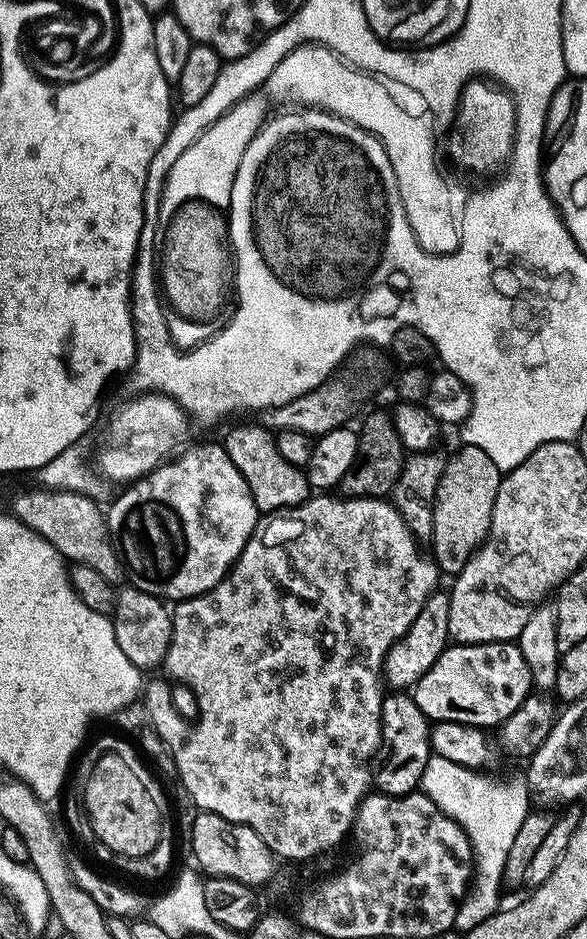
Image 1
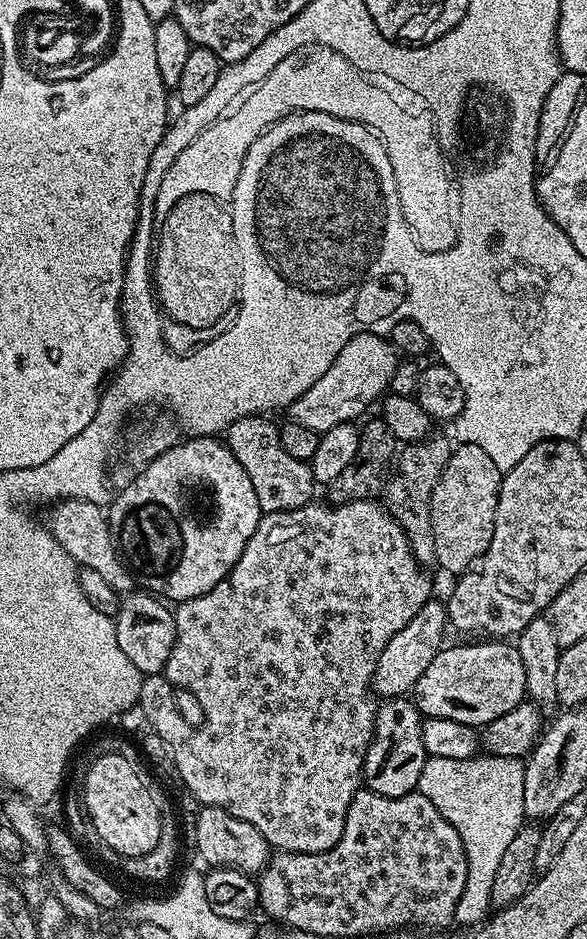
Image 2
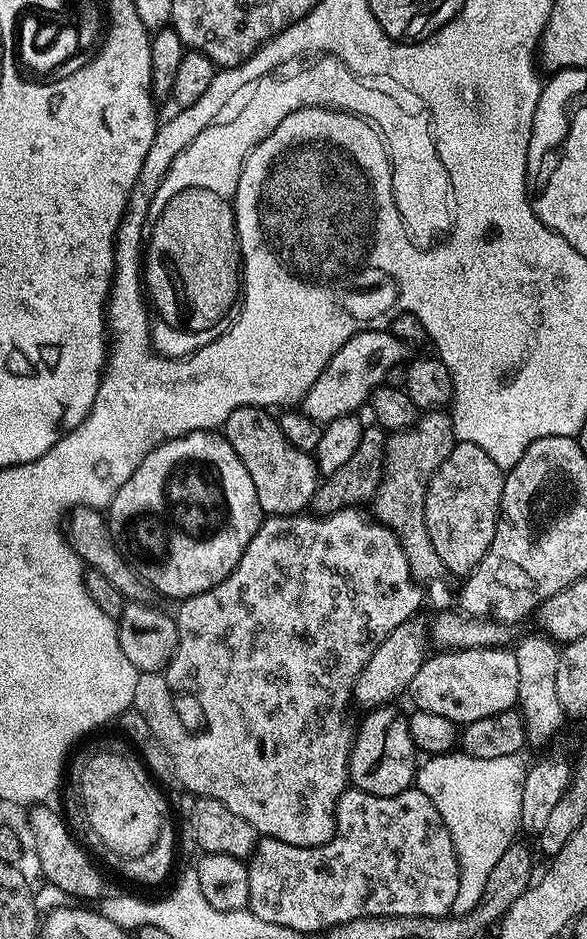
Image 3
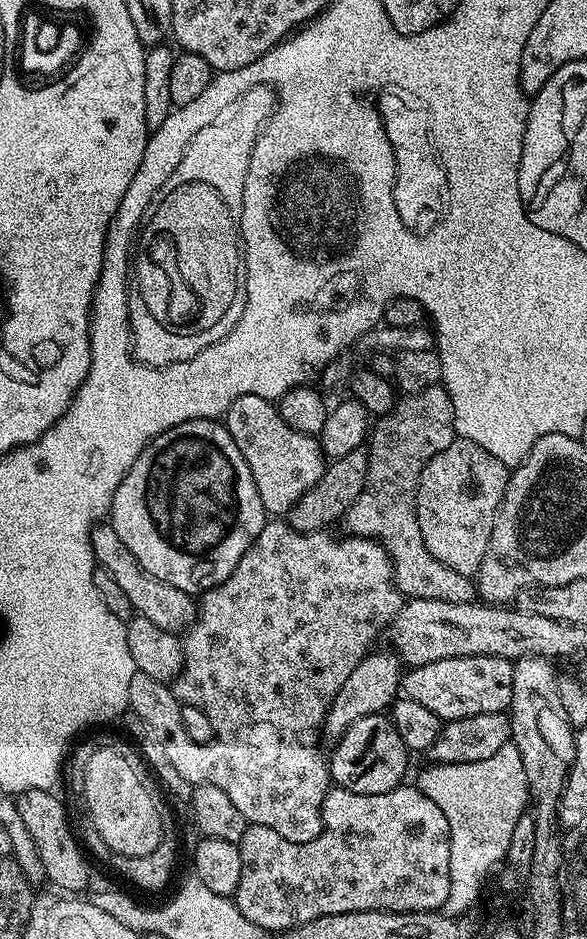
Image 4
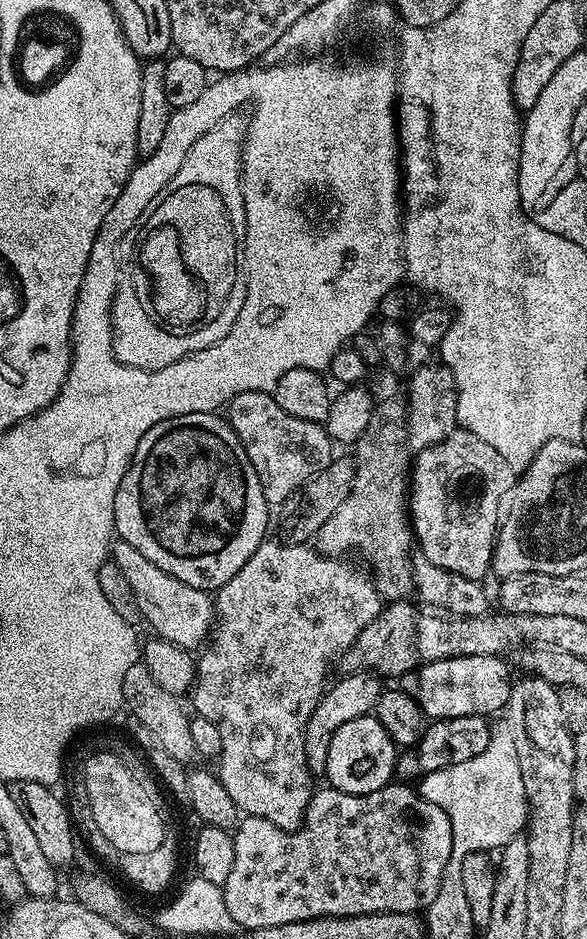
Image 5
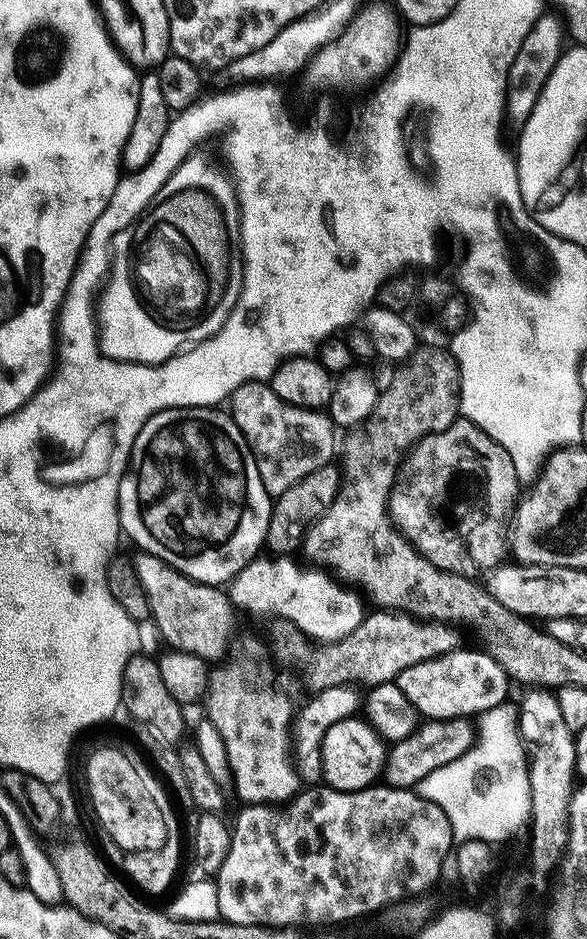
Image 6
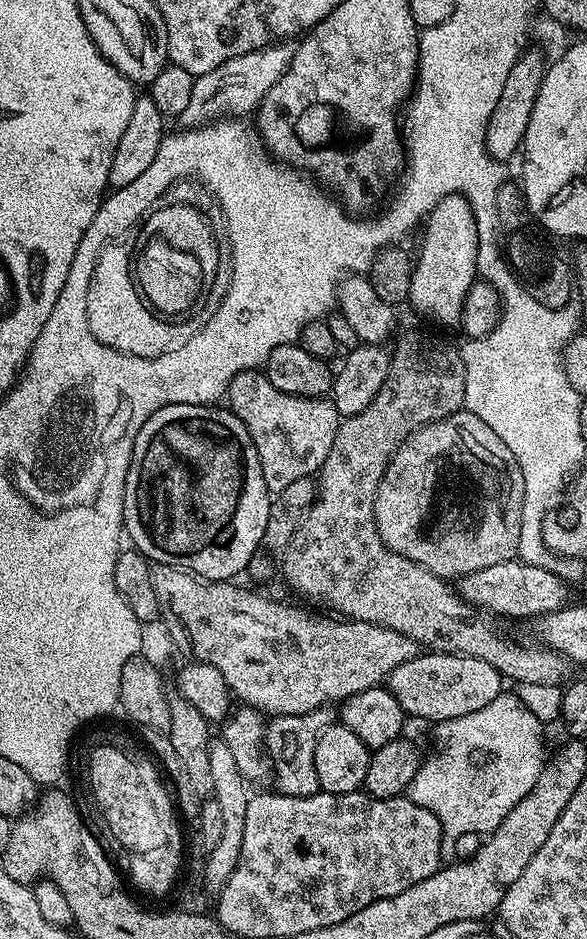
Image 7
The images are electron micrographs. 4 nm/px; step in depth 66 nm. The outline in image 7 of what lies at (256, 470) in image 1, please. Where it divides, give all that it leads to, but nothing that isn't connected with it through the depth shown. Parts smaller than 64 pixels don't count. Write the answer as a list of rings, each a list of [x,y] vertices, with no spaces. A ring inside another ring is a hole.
[[[260,370],[234,374],[226,393],[226,404],[246,426],[258,450],[262,478],[272,494],[286,490],[286,486],[298,482],[298,478],[315,477],[319,473],[326,454],[330,454],[330,446],[334,446],[334,434],[338,434],[342,419],[331,399],[286,394]]]

